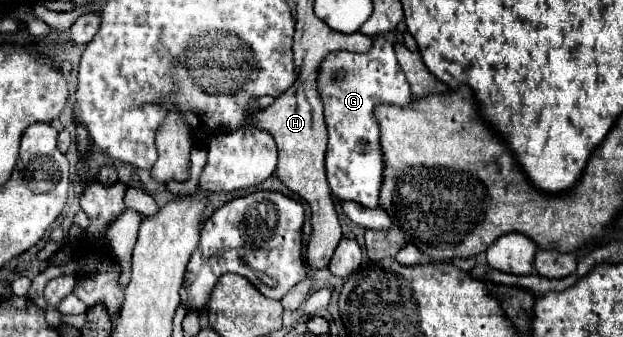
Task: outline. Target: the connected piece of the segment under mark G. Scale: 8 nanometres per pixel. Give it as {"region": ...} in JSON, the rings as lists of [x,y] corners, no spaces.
{"region":[[[377,36],[369,54],[353,54],[345,50],[327,54],[319,68],[319,92],[329,130],[325,168],[331,192],[339,200],[355,200],[361,206],[377,208],[385,158],[381,154],[375,108],[379,104],[395,104],[405,108],[415,102],[411,86],[399,68],[393,44],[387,38]]]}

